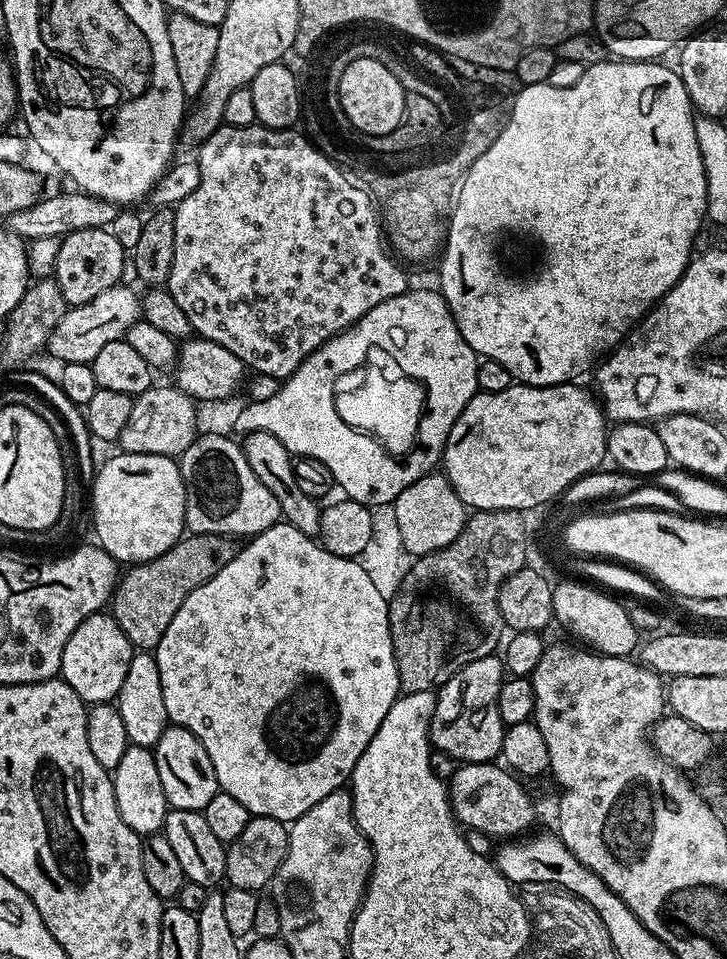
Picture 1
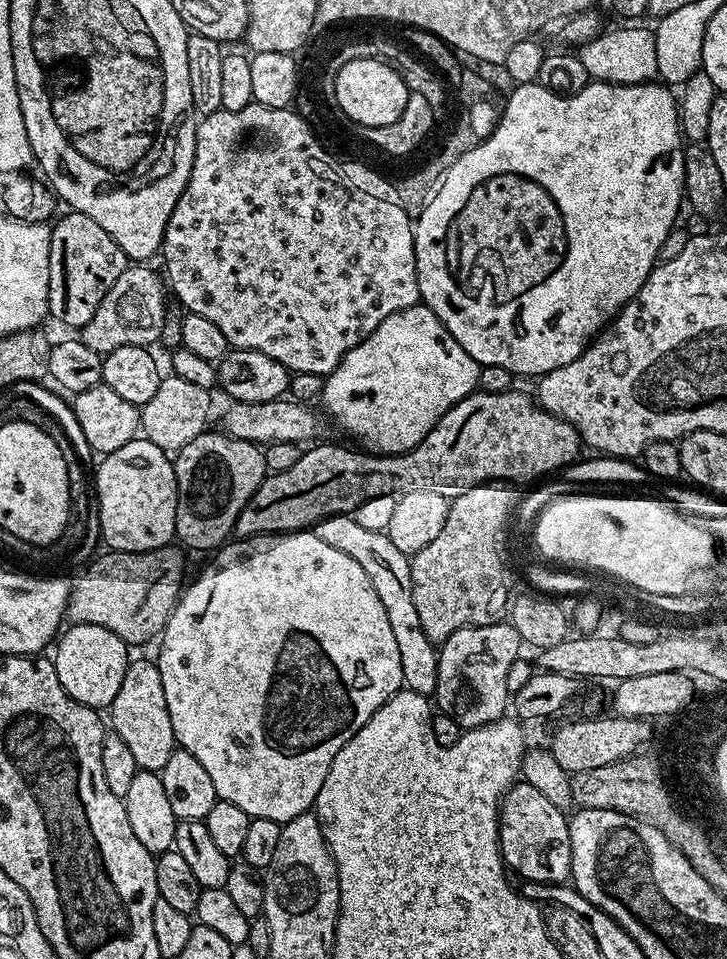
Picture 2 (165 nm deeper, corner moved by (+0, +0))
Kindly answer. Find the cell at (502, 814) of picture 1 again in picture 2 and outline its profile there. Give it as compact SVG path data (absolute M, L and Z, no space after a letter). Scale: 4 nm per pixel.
M517 782L508 789L500 802L500 854L504 863L520 875L519 879L534 884L564 884L572 875L572 859L570 858L569 817L565 809L554 806L554 802L534 790L534 786Z

